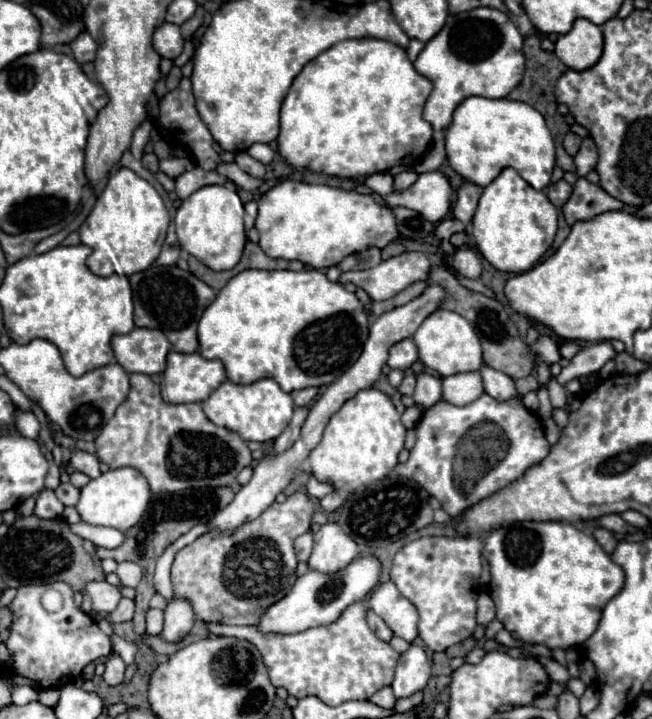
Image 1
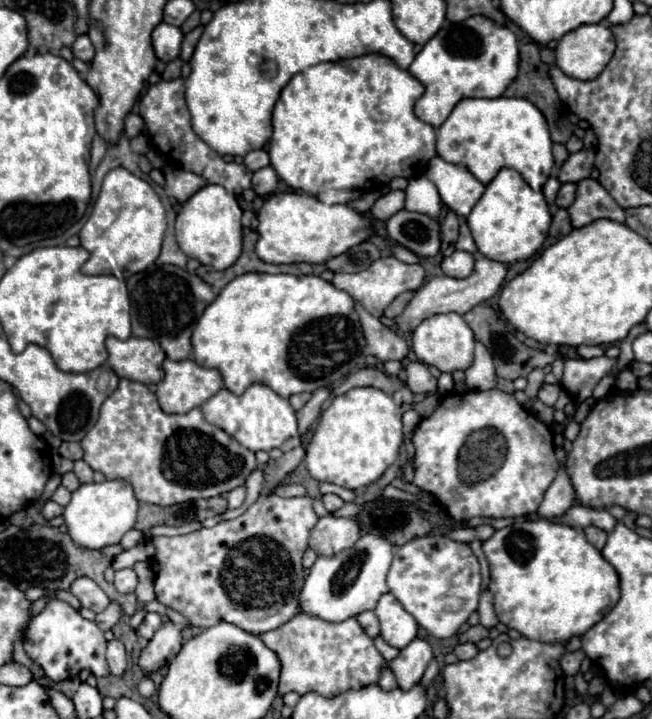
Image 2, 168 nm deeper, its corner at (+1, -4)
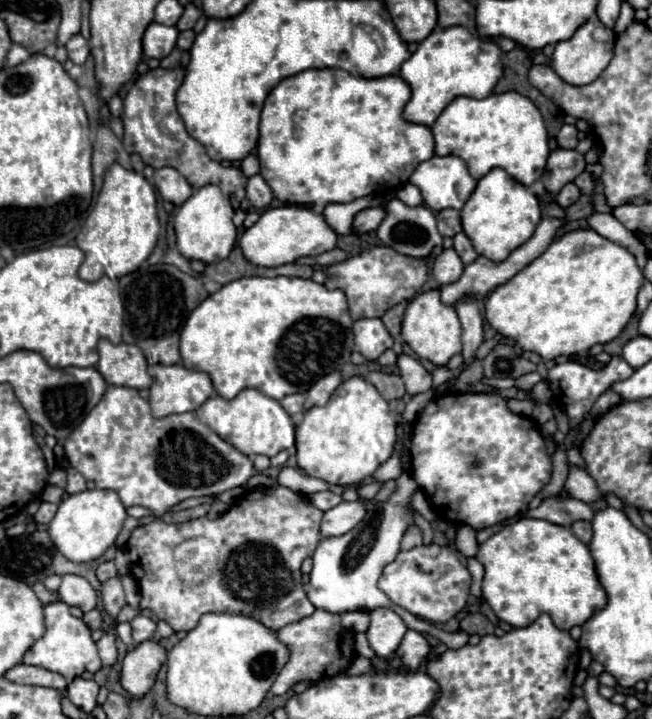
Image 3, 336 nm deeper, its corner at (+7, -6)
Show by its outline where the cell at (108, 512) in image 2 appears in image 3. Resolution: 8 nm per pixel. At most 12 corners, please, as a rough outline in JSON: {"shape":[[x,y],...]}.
{"shape":[[115,490],[67,496],[49,524],[57,550],[91,562],[127,510]]}

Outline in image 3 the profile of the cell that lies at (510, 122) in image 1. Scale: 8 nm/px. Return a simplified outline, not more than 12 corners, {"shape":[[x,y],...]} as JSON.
{"shape":[[517,92],[459,96],[431,130],[475,180],[503,168],[531,186],[549,146]]}

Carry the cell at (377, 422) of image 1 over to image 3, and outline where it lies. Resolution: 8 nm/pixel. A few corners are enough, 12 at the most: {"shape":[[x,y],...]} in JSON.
{"shape":[[345,380],[295,430],[297,464],[357,484],[393,454],[397,418]]}

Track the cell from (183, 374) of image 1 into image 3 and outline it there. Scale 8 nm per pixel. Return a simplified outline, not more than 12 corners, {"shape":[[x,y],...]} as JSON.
{"shape":[[183,364],[149,366],[155,418],[197,410],[209,374]]}

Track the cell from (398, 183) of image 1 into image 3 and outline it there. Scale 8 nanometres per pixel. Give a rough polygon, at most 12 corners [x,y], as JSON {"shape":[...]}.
{"shape":[[381,206],[361,210],[353,220],[357,234],[377,230],[385,218]]}

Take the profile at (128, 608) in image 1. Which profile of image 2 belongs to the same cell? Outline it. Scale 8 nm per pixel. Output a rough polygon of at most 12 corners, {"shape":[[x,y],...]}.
{"shape":[[111,602],[97,614],[101,630],[111,630],[121,618],[121,606]]}

